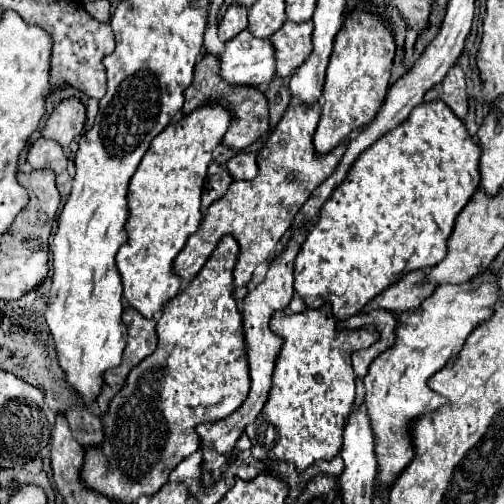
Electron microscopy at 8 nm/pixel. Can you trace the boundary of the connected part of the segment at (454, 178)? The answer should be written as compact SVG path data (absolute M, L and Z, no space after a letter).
M444 101L420 103L410 117L368 147L352 165L352 173L332 193L320 209L318 223L302 243L294 259L294 289L310 309L330 303L336 319L358 315L378 293L400 281L402 275L438 265L446 257L446 241L456 215L478 191L476 161L480 145L472 141L464 123L444 105Z

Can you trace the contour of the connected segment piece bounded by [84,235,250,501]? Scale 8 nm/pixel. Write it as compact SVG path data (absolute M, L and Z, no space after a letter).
M232 235L222 237L218 247L200 269L200 273L190 281L190 285L164 305L162 317L156 327L156 351L130 371L126 387L118 391L110 401L108 415L104 417L104 447L86 449L84 481L88 481L88 485L92 485L92 489L96 489L98 493L104 493L114 501L136 501L142 495L154 495L168 481L170 471L200 447L200 435L196 433L196 427L200 423L220 421L244 403L250 389L250 375L242 315L234 299L232 271L236 259L238 241Z

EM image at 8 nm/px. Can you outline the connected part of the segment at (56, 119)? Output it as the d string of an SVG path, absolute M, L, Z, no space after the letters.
M64 99L48 117L40 137L58 141L62 147L68 147L70 141L82 133L86 121L86 109L78 99Z

